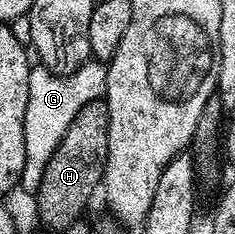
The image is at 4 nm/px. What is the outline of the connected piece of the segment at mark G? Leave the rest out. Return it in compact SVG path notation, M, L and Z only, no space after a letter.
M89 61L83 63L76 71L57 73L49 71L43 65L33 66L30 70L30 93L26 101L26 121L24 136L26 137L26 165L22 165L20 187L34 193L42 181L42 173L46 169L46 161L58 149L58 141L70 129L70 121L78 117L78 109L90 101L101 98L108 86L108 68L103 62Z

